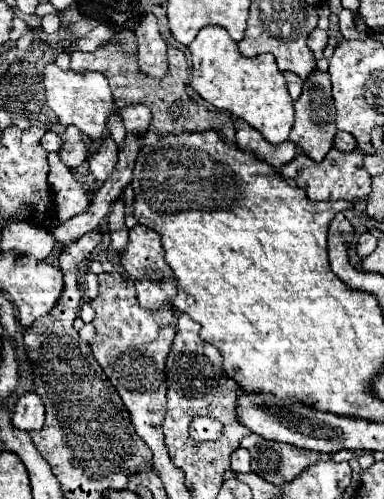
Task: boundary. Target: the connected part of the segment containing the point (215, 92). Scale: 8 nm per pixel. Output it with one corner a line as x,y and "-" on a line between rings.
218,25
202,27
188,49
194,69
190,87
204,101
244,119
274,145
288,139
294,125
294,105
288,95
286,81
276,67
274,55
262,53
256,57
244,57
238,51
238,43

